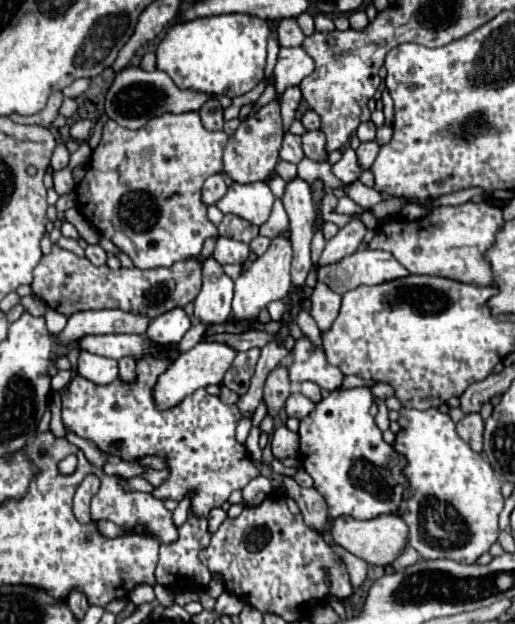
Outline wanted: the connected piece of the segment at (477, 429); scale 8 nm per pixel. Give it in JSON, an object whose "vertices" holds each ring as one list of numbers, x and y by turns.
{"vertices":[[478,413,466,415,458,425,458,435,470,443,474,451,482,451,482,433,484,433,484,421]]}

